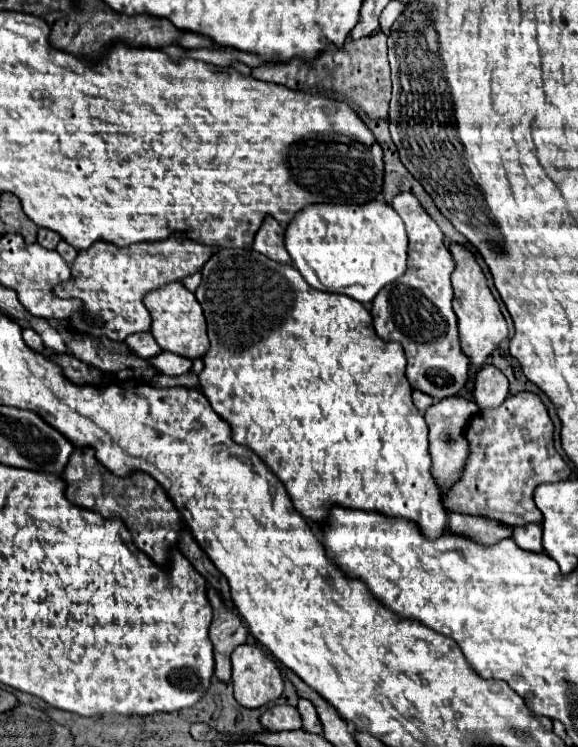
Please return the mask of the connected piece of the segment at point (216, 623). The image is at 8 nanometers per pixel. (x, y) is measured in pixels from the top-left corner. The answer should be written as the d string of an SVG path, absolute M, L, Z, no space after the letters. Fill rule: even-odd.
M208 587L208 599L214 609L214 619L210 625L210 641L214 645L214 659L216 659L214 675L220 681L228 683L230 669L232 669L230 655L238 645L248 641L250 629L234 609L224 605L224 601L222 601L220 593L216 593L216 589Z

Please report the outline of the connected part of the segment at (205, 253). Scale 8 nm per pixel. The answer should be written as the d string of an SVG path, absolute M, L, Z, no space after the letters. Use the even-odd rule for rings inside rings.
M184 233L172 235L166 241L134 243L122 249L106 241L94 243L90 249L80 251L70 267L72 289L56 287L58 297L78 297L84 301L84 309L70 317L66 325L78 333L96 337L106 335L112 341L124 341L132 333L148 331L150 313L144 307L146 293L200 271L200 267L210 259L212 249L212 245L198 245L198 241L192 241Z

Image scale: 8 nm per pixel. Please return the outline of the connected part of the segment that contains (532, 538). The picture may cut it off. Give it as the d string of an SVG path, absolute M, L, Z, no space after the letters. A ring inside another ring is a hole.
M528 523L524 527L516 527L512 537L514 537L516 545L520 545L522 549L534 551L534 553L544 553L544 549L542 549L542 527L538 523Z

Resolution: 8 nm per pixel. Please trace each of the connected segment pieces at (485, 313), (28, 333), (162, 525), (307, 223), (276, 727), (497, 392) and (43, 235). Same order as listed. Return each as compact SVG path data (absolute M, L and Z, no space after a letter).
M450 245L450 251L456 261L456 269L452 273L452 287L454 287L454 313L458 317L460 347L464 355L470 359L470 365L474 369L480 369L486 363L486 359L492 355L492 351L498 349L500 341L508 337L508 325L494 295L486 285L486 277L480 265L476 263L474 255L462 245Z
M24 329L24 341L26 341L26 345L30 347L30 349L34 349L34 351L38 351L38 353L42 353L42 339L38 337L38 333L34 331L34 329Z
M76 447L64 467L62 479L66 481L64 497L68 497L68 501L84 509L98 511L104 517L124 517L124 523L132 529L138 549L148 553L158 565L168 561L168 551L178 541L182 519L170 497L150 475L144 471L132 471L128 477L116 477L98 463L92 447Z
M384 201L364 205L308 205L288 223L286 251L310 287L344 293L370 303L376 293L406 271L406 229L400 215Z
M274 705L260 717L262 725L268 731L290 731L290 729L302 729L300 713L292 705Z
M484 365L476 373L474 401L480 405L480 409L492 409L498 407L506 397L508 397L506 375L494 365Z
M40 229L38 231L38 243L42 245L42 247L46 247L46 249L56 249L56 245L62 241L62 237L58 235L58 233L54 233L54 231L50 231L50 229Z

